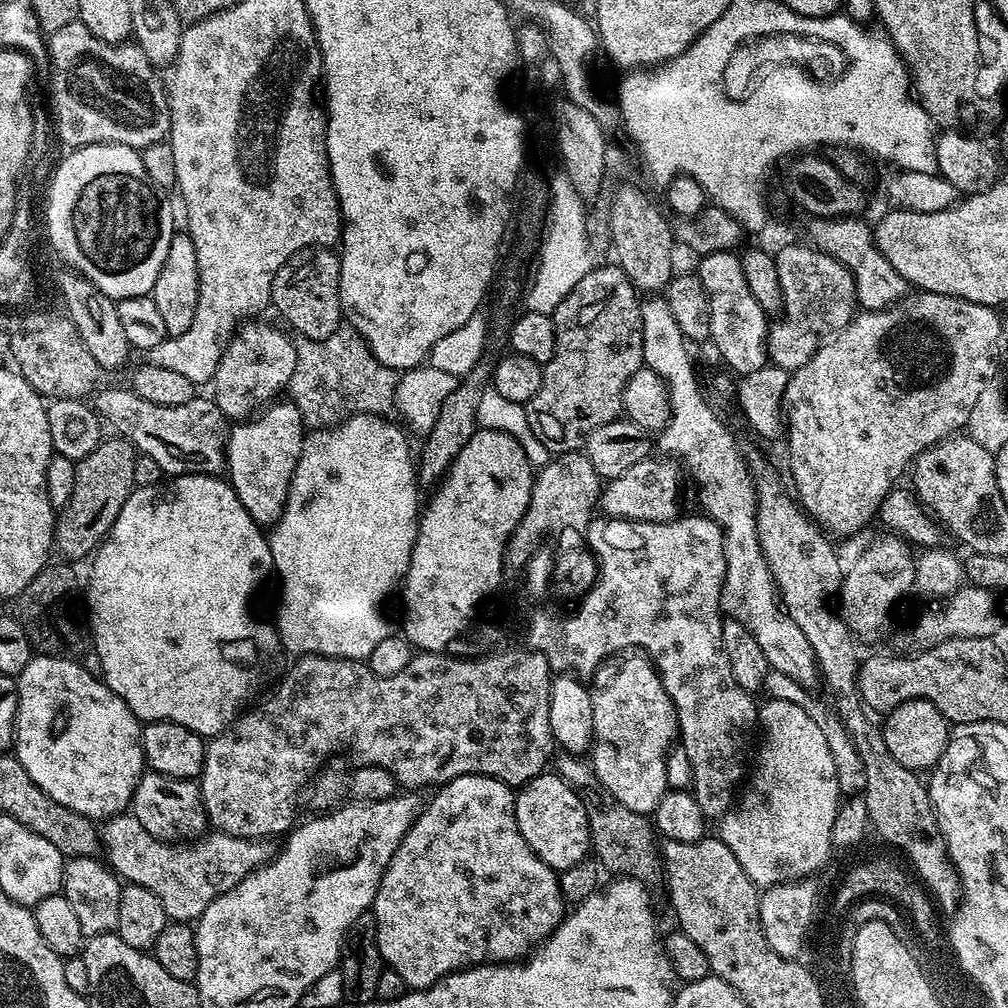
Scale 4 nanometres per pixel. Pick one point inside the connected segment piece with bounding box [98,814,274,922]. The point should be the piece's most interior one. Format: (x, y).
(187, 876)

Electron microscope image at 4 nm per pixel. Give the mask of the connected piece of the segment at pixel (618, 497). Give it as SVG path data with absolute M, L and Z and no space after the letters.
M649 456L635 466L630 466L625 474L607 481L601 489L598 506L609 519L654 521L660 523L675 519L678 510L678 470L677 463L660 462Z

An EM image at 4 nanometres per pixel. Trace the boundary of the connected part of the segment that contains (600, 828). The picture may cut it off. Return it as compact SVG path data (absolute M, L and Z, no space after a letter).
M561 751L555 757L554 772L572 787L574 794L578 794L586 810L588 835L595 859L602 861L614 874L649 878L656 871L661 871L661 849L658 847L653 821L643 812L626 810L626 806L622 806L618 798L614 798L614 794L610 794L610 790L606 790L606 786L602 786L600 779L592 773L592 765L587 759Z

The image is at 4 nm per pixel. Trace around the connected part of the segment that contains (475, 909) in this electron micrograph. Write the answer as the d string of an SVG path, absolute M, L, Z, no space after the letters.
M459 776L441 784L435 789L432 801L425 803L416 816L416 820L406 830L398 850L394 850L394 858L386 866L386 870L380 879L380 885L376 891L376 897L370 909L376 918L376 941L380 957L384 959L387 967L393 968L401 975L402 982L406 982L409 990L429 988L436 984L443 976L451 972L459 972L463 969L473 967L477 964L502 964L505 962L516 962L527 957L537 946L547 940L549 934L555 930L560 921L566 915L566 901L560 893L560 882L557 873L522 838L522 830L518 830L516 821L516 792L509 785L489 776Z

